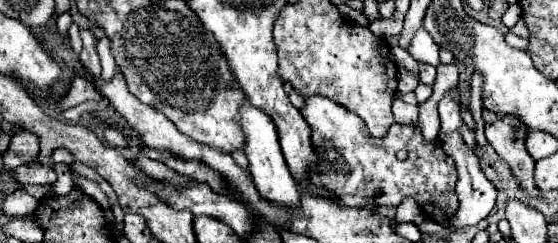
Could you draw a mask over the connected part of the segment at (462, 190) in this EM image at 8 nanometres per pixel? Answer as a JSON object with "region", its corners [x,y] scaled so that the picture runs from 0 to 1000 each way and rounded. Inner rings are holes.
{"region":[[[812,374],[797,383],[794,407],[787,416],[787,481],[790,481],[790,539],[787,539],[787,588],[790,613],[797,621],[797,638],[805,638],[815,663],[815,687],[823,704],[823,745],[819,745],[819,811],[823,811],[823,868],[819,885],[808,893],[808,926],[812,934],[833,934],[833,926],[855,926],[862,901],[869,901],[884,844],[887,844],[887,811],[891,811],[891,778],[887,761],[866,720],[862,687],[858,687],[858,646],[833,597],[823,531],[830,514],[826,490],[826,457],[823,457],[823,424],[812,391]]]}

